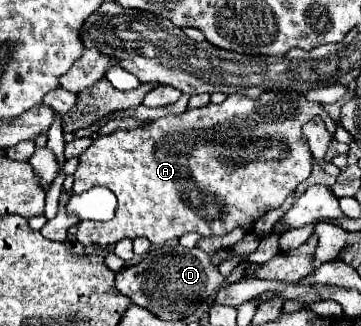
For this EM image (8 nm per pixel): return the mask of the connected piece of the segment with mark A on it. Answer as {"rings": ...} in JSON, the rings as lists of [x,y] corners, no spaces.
{"rings":[[[267,91],[259,99],[231,95],[221,105],[211,103],[201,109],[163,117],[147,131],[115,131],[97,137],[79,157],[73,191],[81,193],[83,187],[103,185],[117,195],[119,205],[111,221],[81,221],[77,231],[79,243],[111,245],[123,237],[147,237],[151,243],[161,245],[179,239],[189,231],[211,237],[225,235],[235,227],[249,229],[255,219],[263,217],[269,209],[279,207],[285,197],[309,177],[311,161],[307,161],[307,139],[303,139],[301,127],[315,115],[327,119],[327,130],[334,135],[337,123],[323,113],[319,103],[311,103],[297,93]]]}

